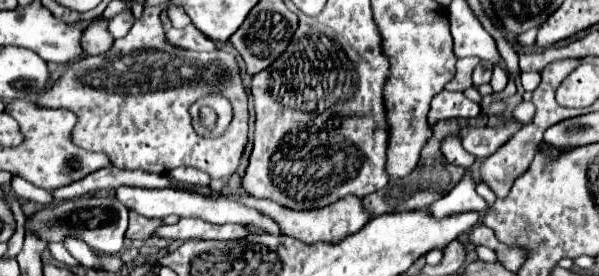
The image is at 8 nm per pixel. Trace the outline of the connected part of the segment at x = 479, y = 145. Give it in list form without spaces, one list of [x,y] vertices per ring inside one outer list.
[[[502,122],[498,126],[484,126],[484,128],[474,128],[466,126],[460,130],[462,136],[462,146],[476,158],[486,158],[494,154],[514,132],[520,130],[520,122]]]

